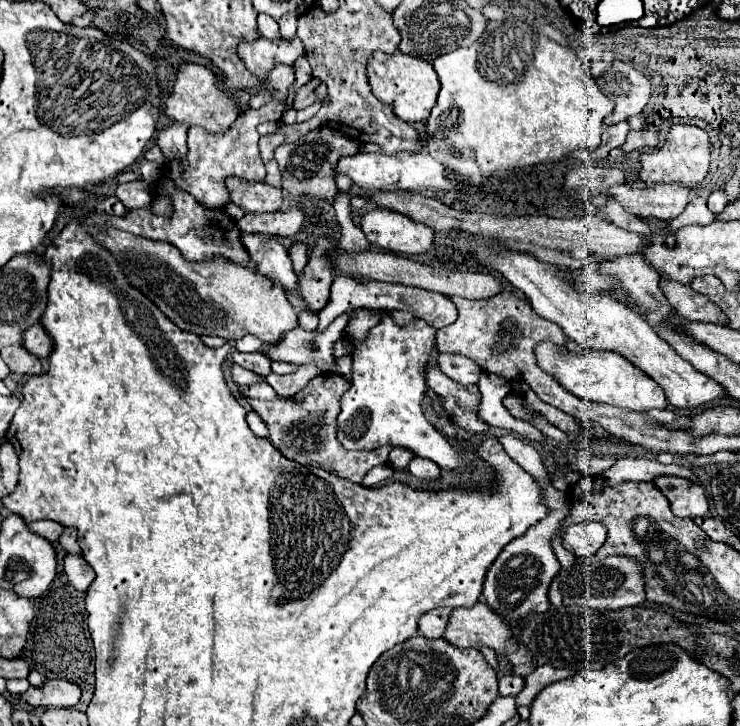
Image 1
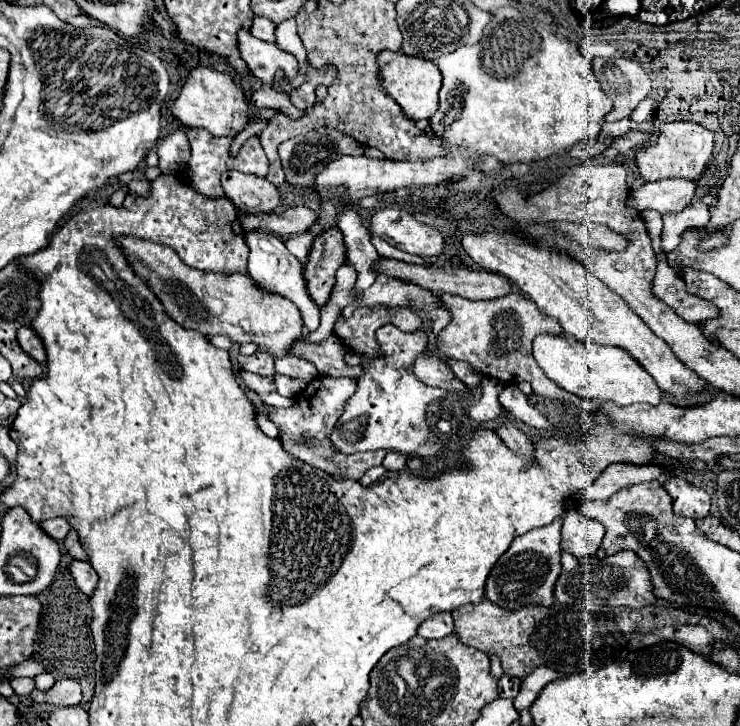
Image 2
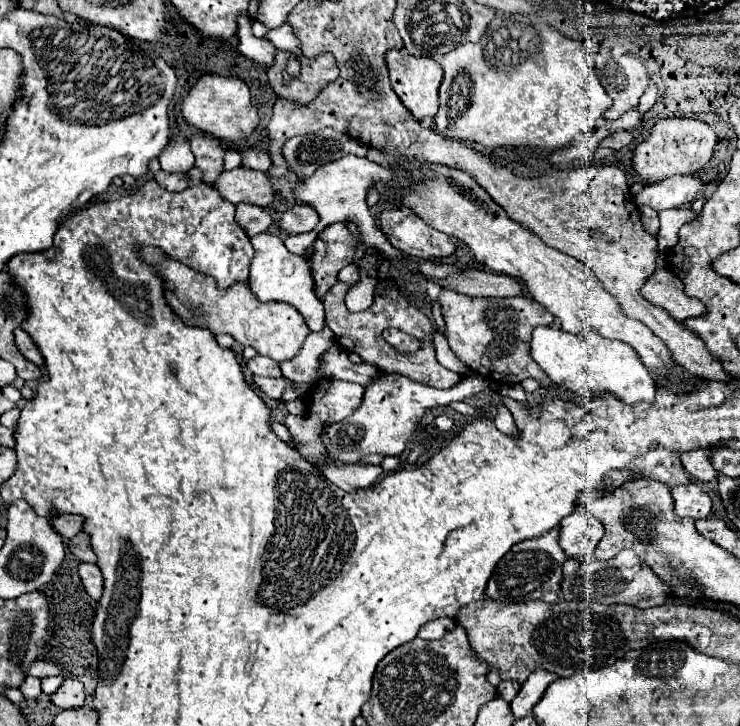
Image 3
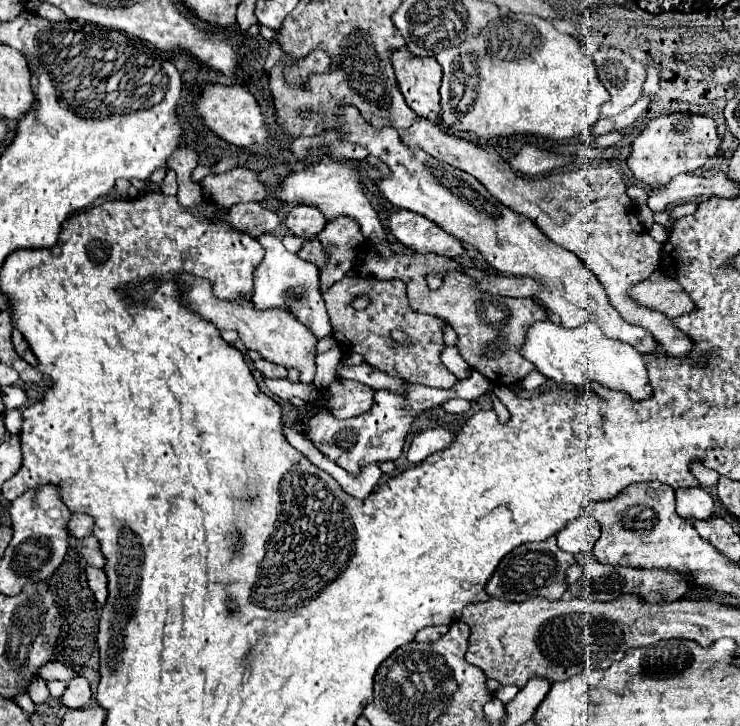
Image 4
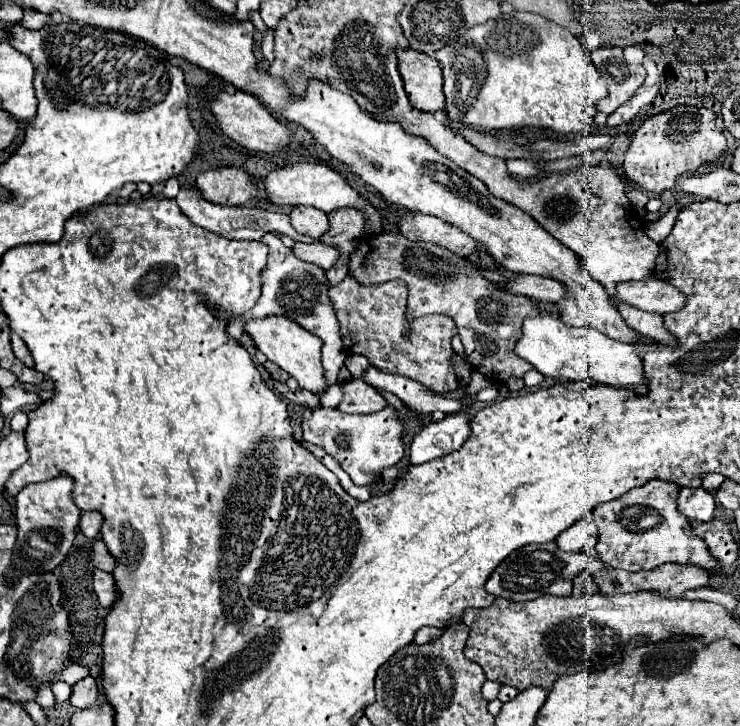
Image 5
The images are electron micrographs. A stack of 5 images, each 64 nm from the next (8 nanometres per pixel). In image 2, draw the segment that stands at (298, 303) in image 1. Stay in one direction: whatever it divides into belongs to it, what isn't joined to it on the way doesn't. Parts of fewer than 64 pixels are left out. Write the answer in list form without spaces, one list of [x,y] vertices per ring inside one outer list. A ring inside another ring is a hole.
[[[248,232],[246,236],[246,244],[250,246],[250,258],[248,258],[248,274],[250,278],[260,286],[262,292],[268,294],[278,294],[282,298],[292,300],[304,320],[306,328],[318,328],[320,326],[320,306],[314,304],[314,300],[310,300],[310,294],[306,292],[306,278],[304,278],[304,264],[292,256],[284,242],[272,234],[272,232]]]

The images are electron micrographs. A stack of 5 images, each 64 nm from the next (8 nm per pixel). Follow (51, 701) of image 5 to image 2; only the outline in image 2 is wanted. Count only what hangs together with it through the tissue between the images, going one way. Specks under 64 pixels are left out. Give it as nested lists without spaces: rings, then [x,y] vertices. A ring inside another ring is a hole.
[[[14,678],[14,680],[10,680],[10,684],[12,684],[14,692],[20,696],[30,696],[36,690],[34,678]]]

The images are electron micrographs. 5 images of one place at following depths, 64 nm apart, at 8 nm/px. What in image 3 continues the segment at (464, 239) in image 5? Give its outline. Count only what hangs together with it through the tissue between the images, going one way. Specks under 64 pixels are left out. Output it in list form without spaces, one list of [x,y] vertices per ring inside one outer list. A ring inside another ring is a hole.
[[[386,210],[380,214],[380,228],[390,244],[418,258],[446,258],[456,252],[454,242],[444,232],[428,226],[414,212]]]

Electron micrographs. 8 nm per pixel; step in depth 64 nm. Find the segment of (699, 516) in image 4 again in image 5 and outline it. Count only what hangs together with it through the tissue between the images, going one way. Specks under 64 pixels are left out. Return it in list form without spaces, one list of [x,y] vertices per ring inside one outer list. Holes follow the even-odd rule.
[[[680,488],[678,494],[678,510],[688,520],[710,522],[714,516],[714,496],[704,488]]]

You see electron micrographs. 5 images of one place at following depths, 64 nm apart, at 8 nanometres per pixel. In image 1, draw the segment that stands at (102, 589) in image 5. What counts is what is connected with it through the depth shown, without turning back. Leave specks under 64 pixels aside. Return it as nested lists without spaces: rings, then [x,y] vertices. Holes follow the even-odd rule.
[[[66,554],[66,558],[64,558],[64,572],[66,572],[70,584],[76,590],[80,590],[80,592],[86,592],[88,586],[94,582],[94,570],[80,556]]]

